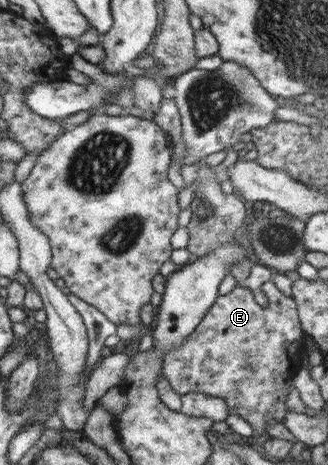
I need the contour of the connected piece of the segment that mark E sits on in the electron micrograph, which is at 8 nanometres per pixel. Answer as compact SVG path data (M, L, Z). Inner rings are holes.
M272 278L260 285L268 304L261 307L254 301L252 291L246 287L234 286L225 295L217 295L214 303L206 311L206 319L202 319L202 327L188 335L186 341L178 349L166 353L163 373L171 382L172 388L181 396L190 393L202 393L210 397L222 399L227 405L229 414L234 414L247 421L254 433L264 423L278 423L284 415L284 379L290 375L290 359L300 357L298 343L302 343L302 331L298 325L296 308L291 296L284 296L275 286Z

